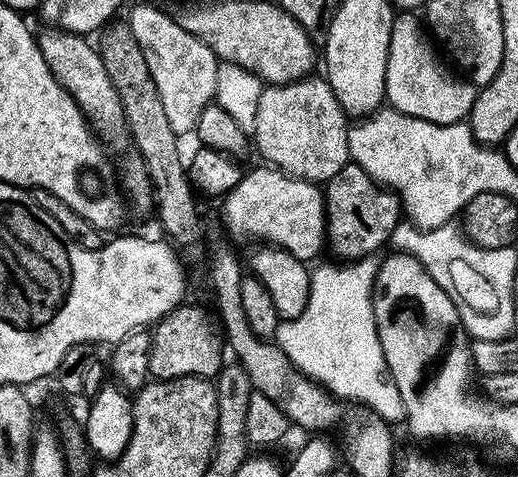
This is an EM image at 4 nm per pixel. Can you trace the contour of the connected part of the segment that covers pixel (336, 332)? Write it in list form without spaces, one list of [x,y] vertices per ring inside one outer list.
[[[364,259],[354,263],[323,265],[311,274],[309,303],[301,315],[292,321],[280,320],[279,330],[274,335],[274,342],[279,349],[294,363],[299,372],[323,386],[328,393],[351,401],[364,401],[378,416],[388,423],[404,420],[401,393],[393,382],[385,357],[380,351],[378,337],[373,335],[371,315],[371,289],[375,285],[376,262]]]

